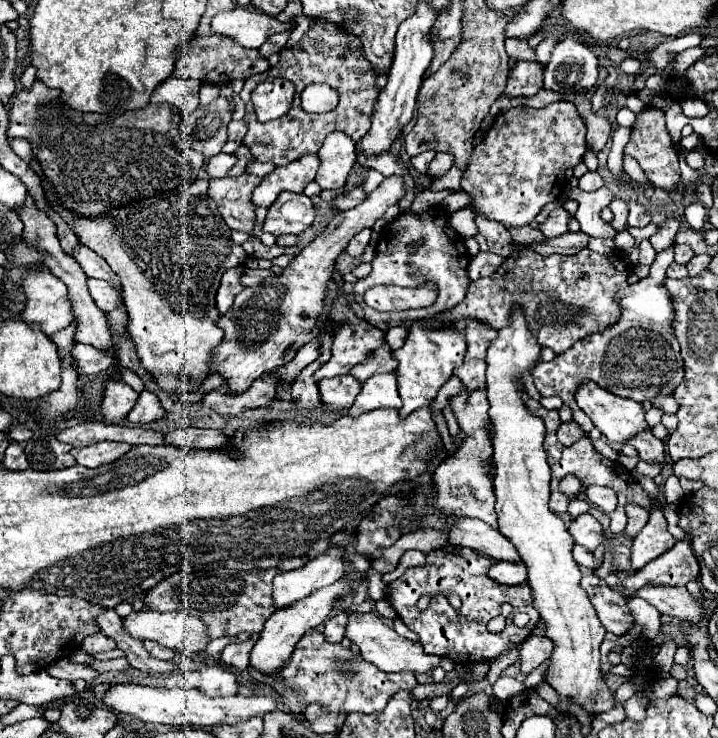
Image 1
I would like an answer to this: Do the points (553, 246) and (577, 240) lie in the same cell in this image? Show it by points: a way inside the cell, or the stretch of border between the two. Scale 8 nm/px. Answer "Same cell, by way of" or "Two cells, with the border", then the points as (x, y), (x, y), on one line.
Same cell, by way of (565, 242)

